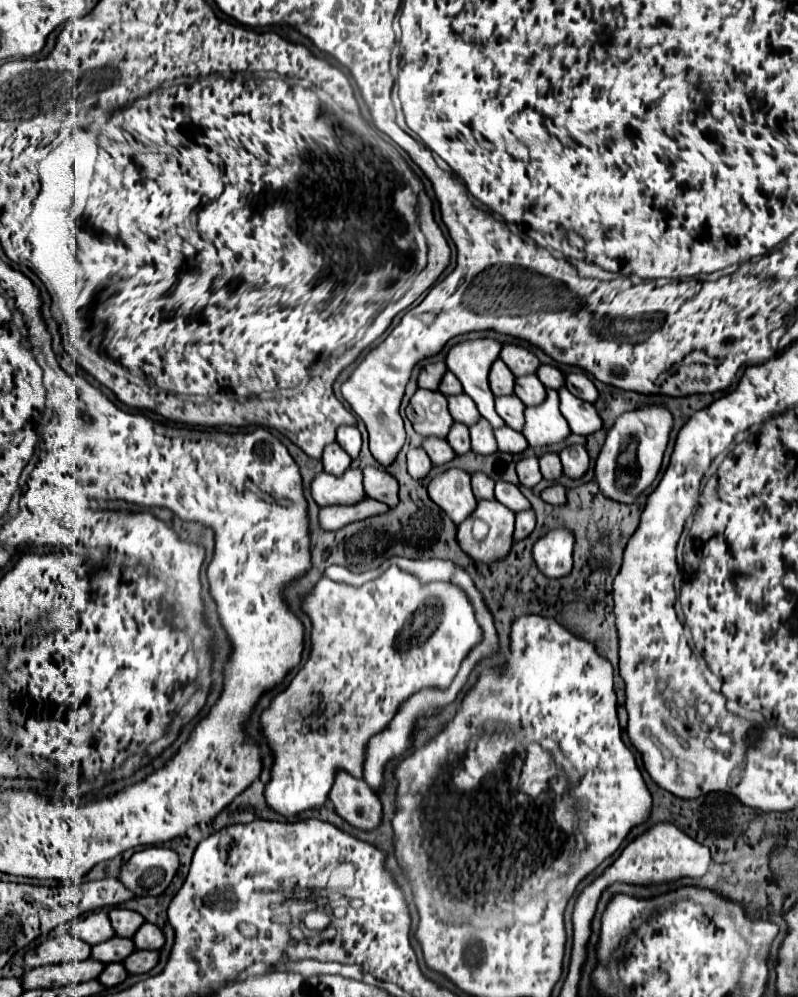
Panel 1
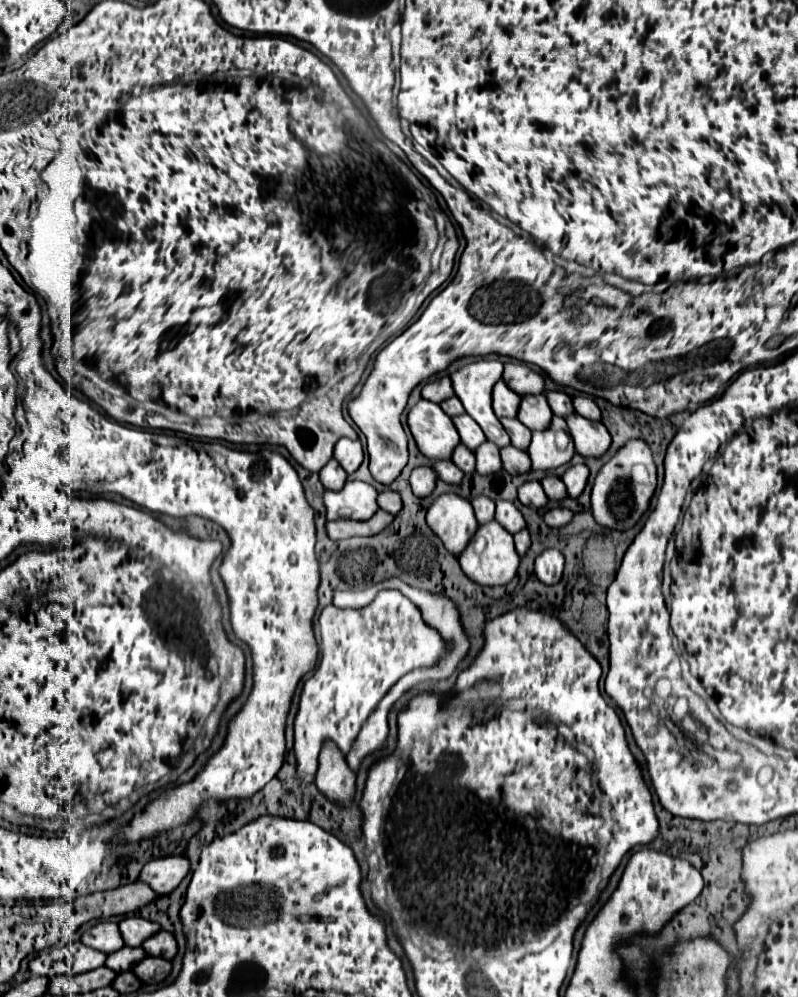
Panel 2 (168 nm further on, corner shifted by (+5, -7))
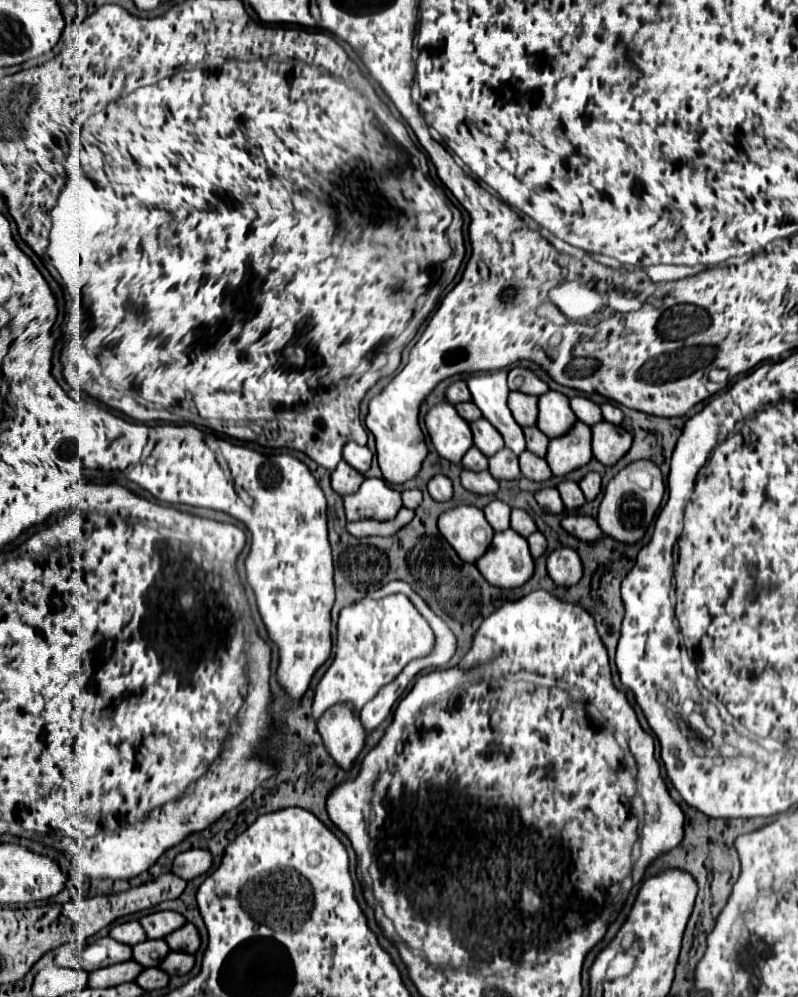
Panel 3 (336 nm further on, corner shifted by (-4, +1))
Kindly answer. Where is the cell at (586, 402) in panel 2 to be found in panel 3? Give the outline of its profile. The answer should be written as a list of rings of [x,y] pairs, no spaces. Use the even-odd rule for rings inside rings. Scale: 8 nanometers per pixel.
[[[602,404],[600,406],[602,408],[602,414],[604,414],[604,420],[606,422],[610,422],[610,424],[622,424],[622,420],[624,420],[624,414],[622,414],[622,410],[618,408],[618,406],[612,406],[612,404]]]

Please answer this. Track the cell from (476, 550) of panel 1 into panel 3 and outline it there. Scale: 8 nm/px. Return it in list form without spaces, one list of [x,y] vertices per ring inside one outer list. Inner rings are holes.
[[[512,528],[494,534],[490,550],[486,550],[476,566],[496,588],[518,588],[534,574],[534,558],[530,556],[528,542]]]

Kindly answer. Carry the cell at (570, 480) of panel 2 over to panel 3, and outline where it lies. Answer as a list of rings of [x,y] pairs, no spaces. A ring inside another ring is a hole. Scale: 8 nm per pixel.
[[[588,472],[582,478],[580,488],[582,488],[582,492],[584,492],[584,496],[586,496],[588,502],[592,502],[600,494],[600,484],[602,484],[602,480],[600,480],[600,474],[596,474],[596,472]]]

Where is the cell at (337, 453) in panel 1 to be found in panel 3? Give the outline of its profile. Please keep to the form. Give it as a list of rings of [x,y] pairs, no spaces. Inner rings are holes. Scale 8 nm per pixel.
[[[344,460],[332,472],[332,488],[340,496],[348,496],[352,492],[358,492],[362,480],[364,480],[364,476],[360,472],[356,472],[352,466],[348,466]]]

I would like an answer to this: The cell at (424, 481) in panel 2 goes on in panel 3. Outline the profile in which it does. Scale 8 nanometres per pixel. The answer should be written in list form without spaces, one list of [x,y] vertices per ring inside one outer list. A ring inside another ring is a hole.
[[[442,474],[434,476],[434,478],[428,482],[428,492],[430,492],[430,496],[432,496],[436,502],[448,502],[448,500],[452,500],[452,496],[454,496],[452,482],[450,482],[446,476],[442,476]]]

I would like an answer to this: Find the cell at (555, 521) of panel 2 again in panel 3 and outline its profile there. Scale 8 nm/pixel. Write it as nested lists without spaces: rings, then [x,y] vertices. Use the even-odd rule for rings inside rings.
[[[566,514],[562,518],[562,528],[582,542],[598,542],[602,538],[602,530],[600,530],[598,522],[590,516]]]

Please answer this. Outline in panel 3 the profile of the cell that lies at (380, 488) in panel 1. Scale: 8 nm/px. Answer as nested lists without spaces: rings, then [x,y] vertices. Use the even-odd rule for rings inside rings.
[[[406,490],[406,492],[402,492],[402,502],[406,508],[416,510],[422,502],[422,492],[420,490]]]

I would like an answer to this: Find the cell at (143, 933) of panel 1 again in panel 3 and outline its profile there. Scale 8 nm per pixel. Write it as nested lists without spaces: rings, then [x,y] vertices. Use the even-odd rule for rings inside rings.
[[[184,924],[184,928],[172,932],[170,936],[166,936],[166,942],[170,944],[170,950],[176,952],[188,952],[188,954],[196,954],[196,950],[200,948],[200,934],[196,930],[194,924]]]

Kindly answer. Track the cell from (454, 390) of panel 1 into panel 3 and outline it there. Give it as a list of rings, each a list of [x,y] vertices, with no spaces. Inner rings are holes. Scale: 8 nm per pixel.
[[[462,402],[462,404],[456,404],[454,408],[466,422],[476,422],[482,418],[482,412],[478,412],[478,408],[474,408],[472,402]]]

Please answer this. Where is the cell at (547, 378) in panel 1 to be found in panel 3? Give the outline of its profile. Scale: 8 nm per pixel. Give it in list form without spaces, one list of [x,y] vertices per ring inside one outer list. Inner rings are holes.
[[[576,396],[576,398],[570,400],[570,406],[572,406],[574,414],[578,416],[578,420],[584,422],[584,424],[588,424],[588,426],[594,426],[594,424],[598,424],[598,422],[604,420],[602,410],[598,408],[598,404],[594,404],[594,402],[588,400],[588,398]]]

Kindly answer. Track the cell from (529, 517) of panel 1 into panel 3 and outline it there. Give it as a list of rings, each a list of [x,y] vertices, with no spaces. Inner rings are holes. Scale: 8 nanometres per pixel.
[[[534,532],[528,538],[528,544],[530,544],[530,552],[532,552],[534,558],[540,558],[546,552],[546,538],[540,532]]]

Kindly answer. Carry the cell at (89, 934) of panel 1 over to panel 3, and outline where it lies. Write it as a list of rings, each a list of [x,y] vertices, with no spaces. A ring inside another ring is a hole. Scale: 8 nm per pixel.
[[[132,920],[132,922],[124,922],[124,924],[118,924],[112,928],[110,936],[122,944],[128,944],[128,946],[136,946],[140,942],[146,940],[146,932],[144,928],[140,926],[140,922]]]

